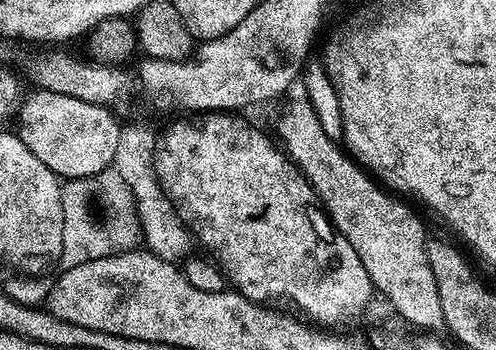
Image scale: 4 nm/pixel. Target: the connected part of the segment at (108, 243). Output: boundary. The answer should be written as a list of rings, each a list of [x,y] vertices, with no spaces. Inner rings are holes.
[[[106,170],[95,177],[67,180],[62,186],[61,208],[64,209],[64,230],[60,257],[56,260],[59,272],[73,269],[94,259],[135,250],[139,244],[137,211],[134,207],[126,207],[126,203],[106,203],[106,199],[102,199],[102,179],[106,179]],[[96,204],[104,214],[102,219],[98,219]]]

